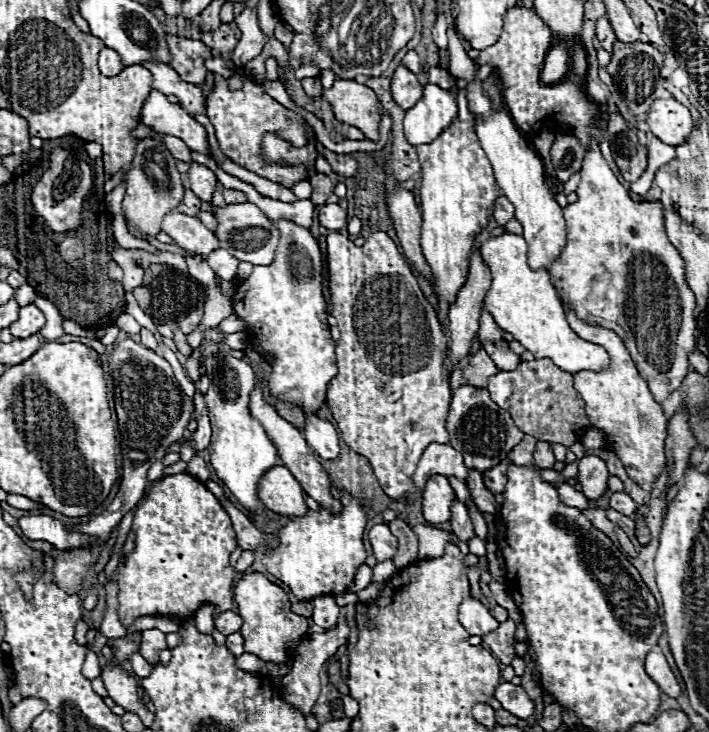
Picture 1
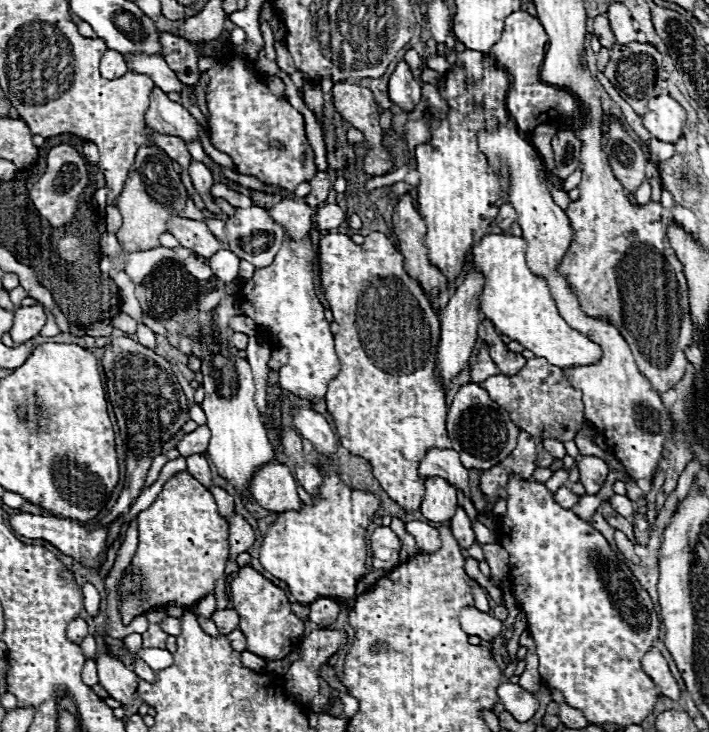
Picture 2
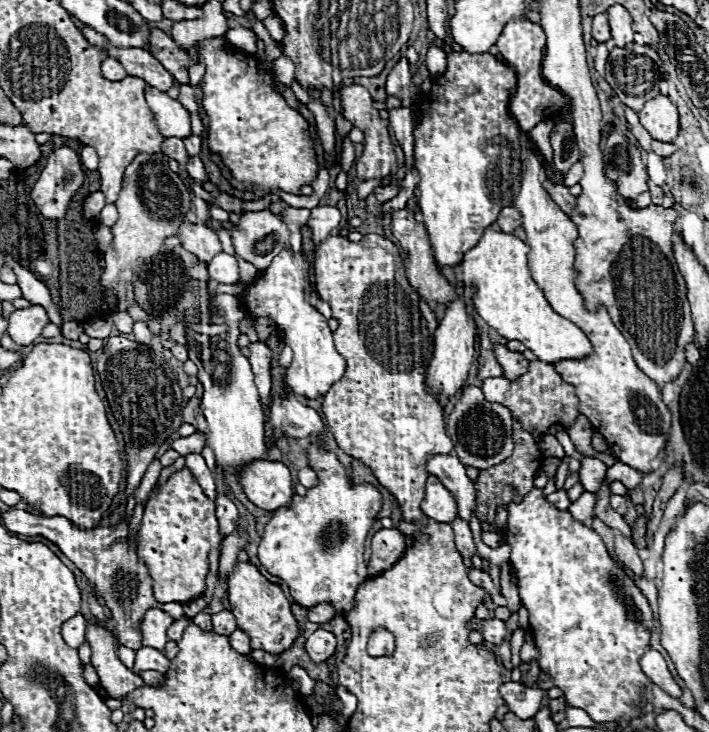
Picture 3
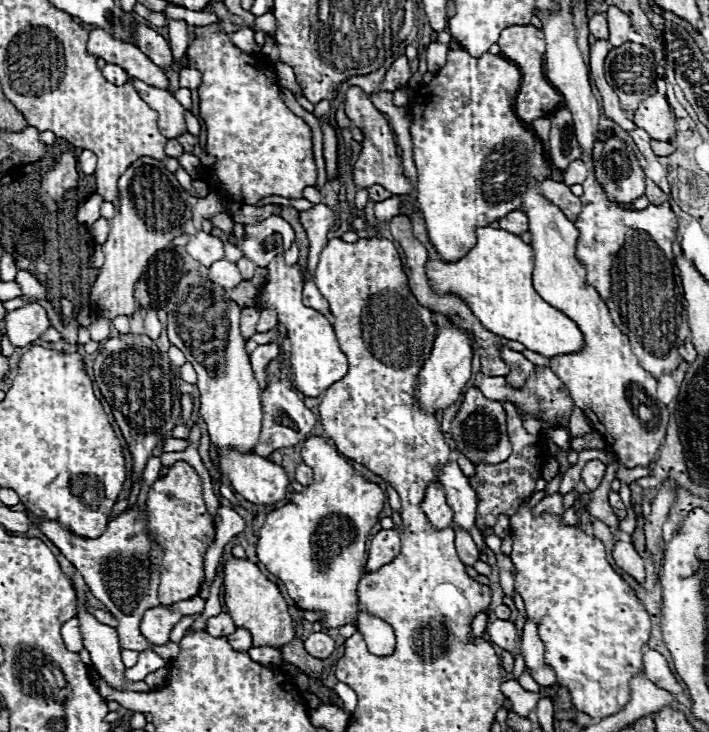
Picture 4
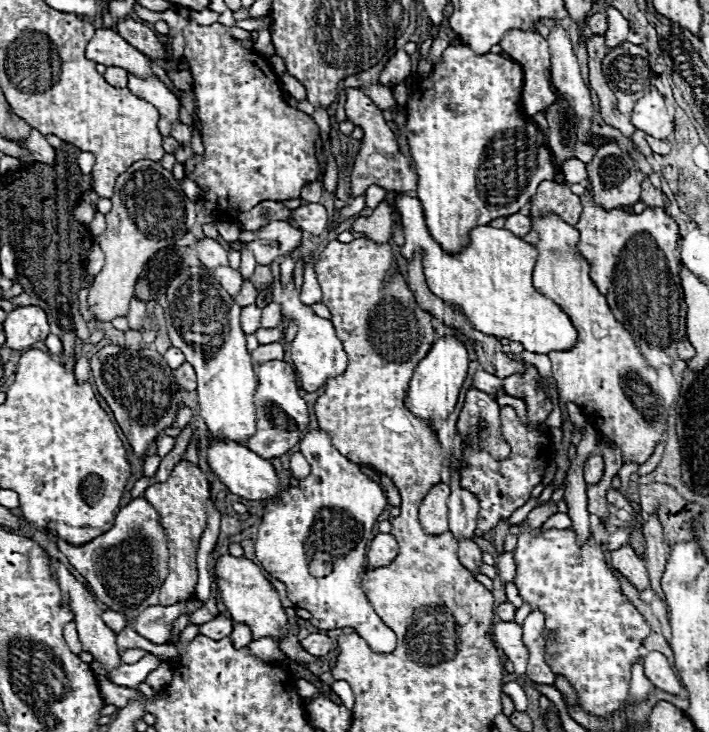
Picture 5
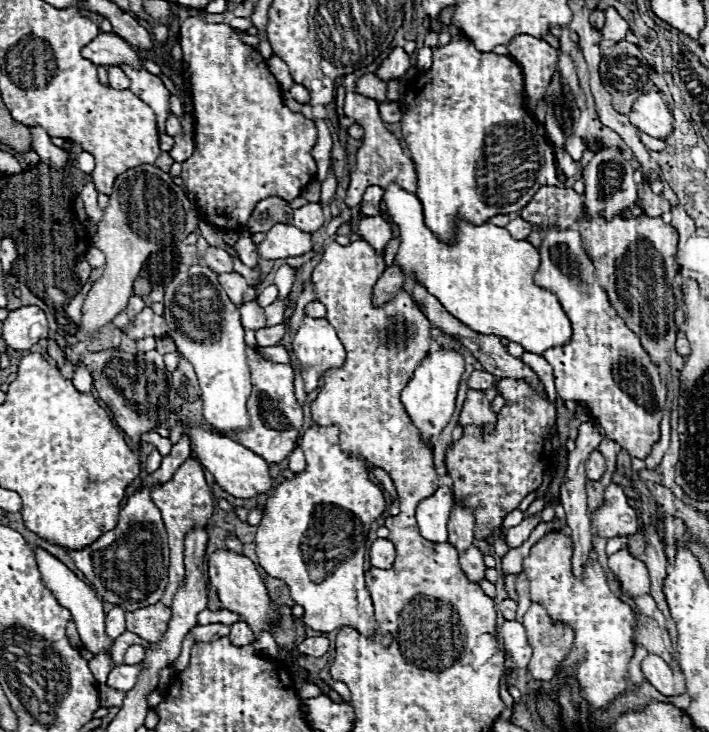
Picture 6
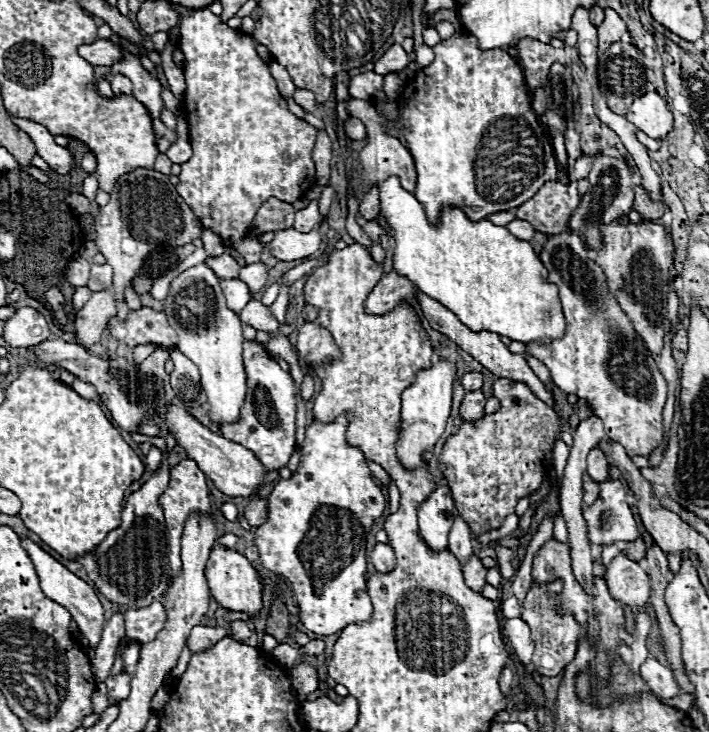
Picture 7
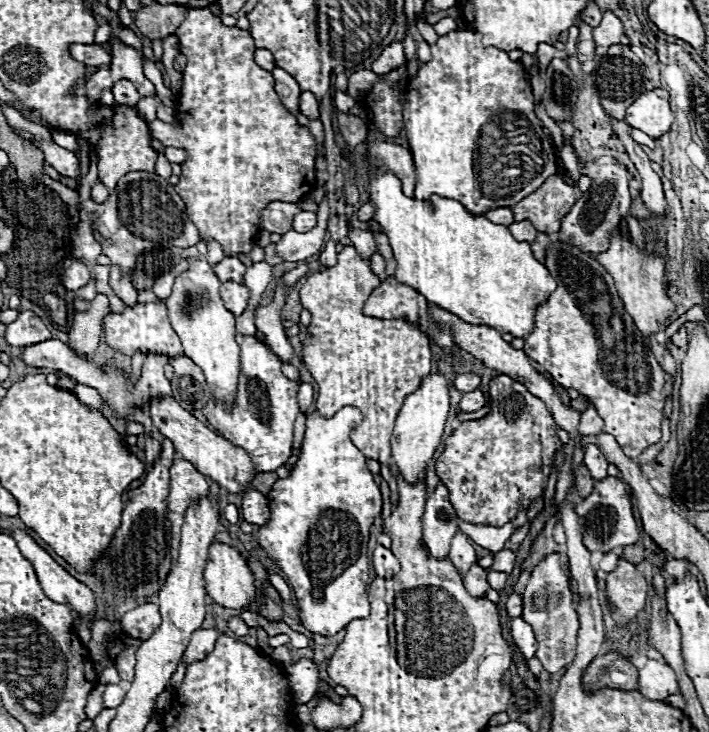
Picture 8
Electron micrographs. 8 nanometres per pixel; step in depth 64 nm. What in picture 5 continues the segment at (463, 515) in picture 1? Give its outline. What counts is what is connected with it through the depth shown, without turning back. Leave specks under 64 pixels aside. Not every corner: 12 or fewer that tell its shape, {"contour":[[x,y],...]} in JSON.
{"contour":[[458,542],[458,558],[472,574],[480,574],[482,550]]}

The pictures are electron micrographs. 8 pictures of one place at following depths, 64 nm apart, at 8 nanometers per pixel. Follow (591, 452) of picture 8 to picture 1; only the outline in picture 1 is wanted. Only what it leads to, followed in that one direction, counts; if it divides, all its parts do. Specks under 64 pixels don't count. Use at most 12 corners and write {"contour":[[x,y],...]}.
{"contour":[[598,456],[578,460],[578,480],[590,500],[608,486],[610,472]]}

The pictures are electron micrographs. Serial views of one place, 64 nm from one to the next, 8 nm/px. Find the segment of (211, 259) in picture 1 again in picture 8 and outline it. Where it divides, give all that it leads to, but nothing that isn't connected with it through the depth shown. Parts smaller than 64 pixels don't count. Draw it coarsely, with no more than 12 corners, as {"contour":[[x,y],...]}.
{"contour":[[224,282],[220,294],[224,306],[240,316],[248,304],[248,288]]}

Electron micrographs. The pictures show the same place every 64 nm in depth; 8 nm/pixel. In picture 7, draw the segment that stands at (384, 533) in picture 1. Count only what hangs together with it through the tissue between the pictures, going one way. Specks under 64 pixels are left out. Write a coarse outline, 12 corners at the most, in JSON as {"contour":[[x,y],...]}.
{"contour":[[378,542],[370,554],[376,572],[392,572],[396,556],[390,544]]}

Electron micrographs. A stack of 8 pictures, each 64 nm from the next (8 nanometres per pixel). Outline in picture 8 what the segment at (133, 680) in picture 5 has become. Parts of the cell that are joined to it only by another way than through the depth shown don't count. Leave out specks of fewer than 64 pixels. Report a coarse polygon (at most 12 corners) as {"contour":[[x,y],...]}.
{"contour":[[106,686],[104,708],[116,708],[124,698],[124,686]]}

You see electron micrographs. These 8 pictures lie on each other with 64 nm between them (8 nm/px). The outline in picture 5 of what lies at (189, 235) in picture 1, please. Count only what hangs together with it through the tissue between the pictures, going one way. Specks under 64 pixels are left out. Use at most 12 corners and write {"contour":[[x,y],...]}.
{"contour":[[216,240],[196,242],[196,254],[208,270],[228,266],[228,252]]}

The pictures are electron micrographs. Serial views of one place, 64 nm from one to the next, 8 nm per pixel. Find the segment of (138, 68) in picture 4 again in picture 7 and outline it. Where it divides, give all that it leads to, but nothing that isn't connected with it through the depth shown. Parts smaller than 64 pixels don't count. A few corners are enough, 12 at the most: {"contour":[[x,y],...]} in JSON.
{"contour":[[110,40],[78,46],[78,54],[94,66],[112,66],[122,58]]}

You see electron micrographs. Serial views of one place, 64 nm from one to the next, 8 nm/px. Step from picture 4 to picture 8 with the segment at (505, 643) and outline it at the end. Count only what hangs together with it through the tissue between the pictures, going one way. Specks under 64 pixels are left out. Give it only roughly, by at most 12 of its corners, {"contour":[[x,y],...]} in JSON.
{"contour":[[522,618],[510,620],[510,632],[524,654],[532,658],[538,650],[532,626]]}

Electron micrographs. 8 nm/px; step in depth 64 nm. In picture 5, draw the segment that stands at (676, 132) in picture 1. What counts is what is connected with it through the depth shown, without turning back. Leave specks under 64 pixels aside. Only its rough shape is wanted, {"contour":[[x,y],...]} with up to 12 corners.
{"contour":[[664,96],[636,102],[632,124],[658,140],[674,132]]}

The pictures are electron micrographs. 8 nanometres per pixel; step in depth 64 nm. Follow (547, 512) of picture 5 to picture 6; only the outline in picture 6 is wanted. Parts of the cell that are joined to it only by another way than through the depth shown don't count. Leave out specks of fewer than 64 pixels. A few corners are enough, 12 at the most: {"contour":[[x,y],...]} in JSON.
{"contour":[[540,516],[522,520],[520,526],[506,532],[510,548],[518,546],[530,536]]}

